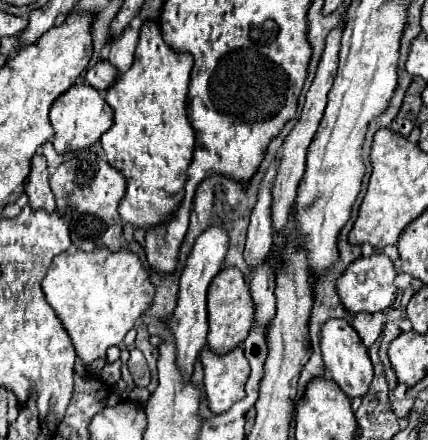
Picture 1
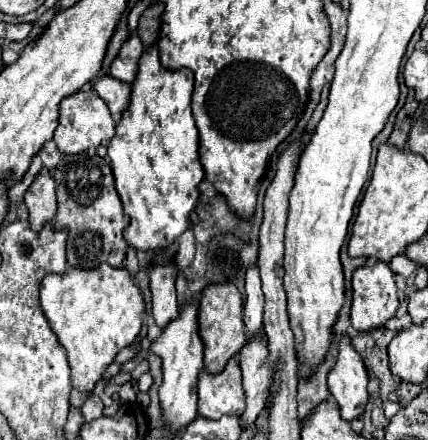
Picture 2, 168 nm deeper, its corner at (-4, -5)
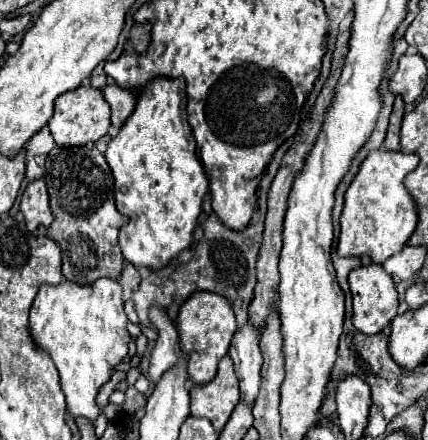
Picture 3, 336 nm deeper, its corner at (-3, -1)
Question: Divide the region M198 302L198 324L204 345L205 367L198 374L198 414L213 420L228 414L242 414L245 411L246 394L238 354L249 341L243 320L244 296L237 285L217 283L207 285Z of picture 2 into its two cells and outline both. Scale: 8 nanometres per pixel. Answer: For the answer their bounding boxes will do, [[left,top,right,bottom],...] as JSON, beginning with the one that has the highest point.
[[198,283,249,373],[198,356,246,420]]

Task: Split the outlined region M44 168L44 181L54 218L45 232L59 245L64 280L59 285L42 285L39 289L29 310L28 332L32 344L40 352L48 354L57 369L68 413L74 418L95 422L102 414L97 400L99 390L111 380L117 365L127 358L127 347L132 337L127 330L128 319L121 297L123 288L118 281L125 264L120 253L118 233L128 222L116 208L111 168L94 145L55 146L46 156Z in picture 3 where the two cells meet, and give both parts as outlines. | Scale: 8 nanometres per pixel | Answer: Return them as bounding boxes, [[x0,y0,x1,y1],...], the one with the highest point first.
[[44,145,128,285],[28,278,130,422]]

